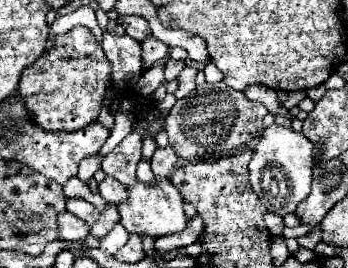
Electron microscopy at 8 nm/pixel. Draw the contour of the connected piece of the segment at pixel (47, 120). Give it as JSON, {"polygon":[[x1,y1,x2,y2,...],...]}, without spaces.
{"polygon":[[75,26,67,34,57,36,55,46,23,70,19,96,37,128,45,132,77,132,95,122,111,84,111,62,101,44,89,28]]}

